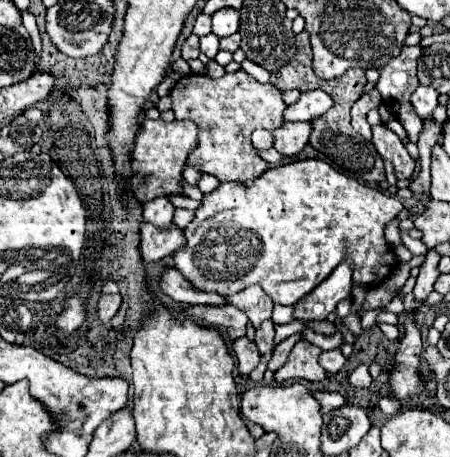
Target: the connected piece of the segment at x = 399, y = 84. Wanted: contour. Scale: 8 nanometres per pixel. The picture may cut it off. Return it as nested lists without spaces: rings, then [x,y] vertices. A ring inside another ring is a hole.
[[[403,45],[403,51],[387,63],[387,67],[379,69],[381,77],[377,81],[377,89],[385,101],[385,105],[393,111],[395,119],[405,127],[409,141],[417,143],[419,133],[423,129],[423,121],[419,115],[415,115],[415,109],[411,107],[411,93],[419,85],[417,81],[417,57],[421,53],[421,47],[407,47]]]

